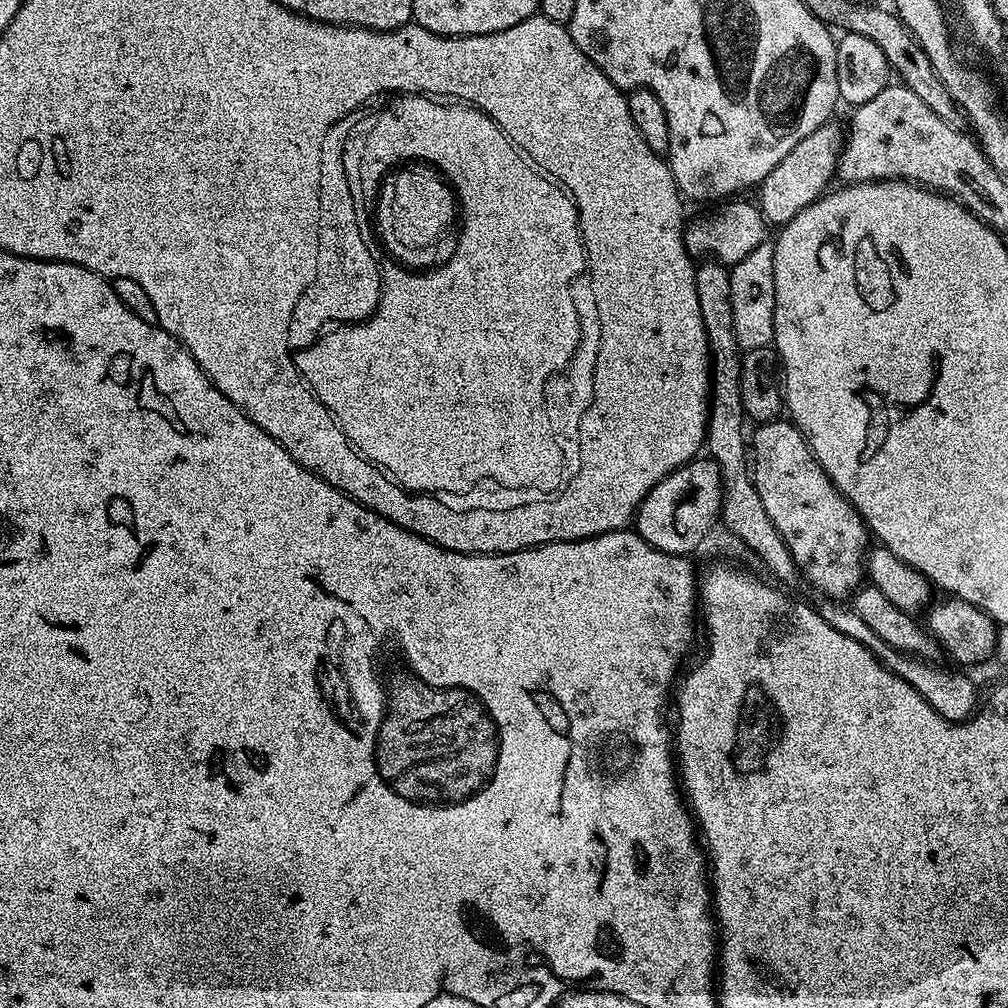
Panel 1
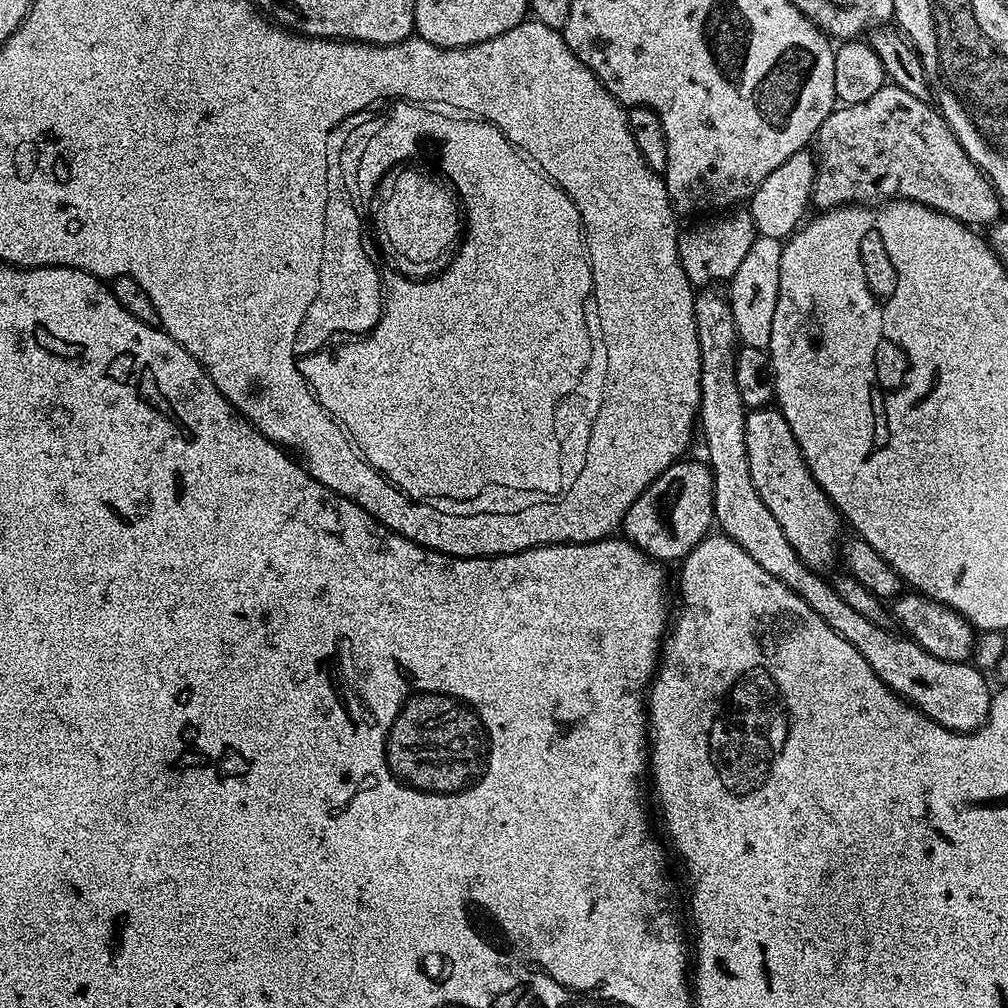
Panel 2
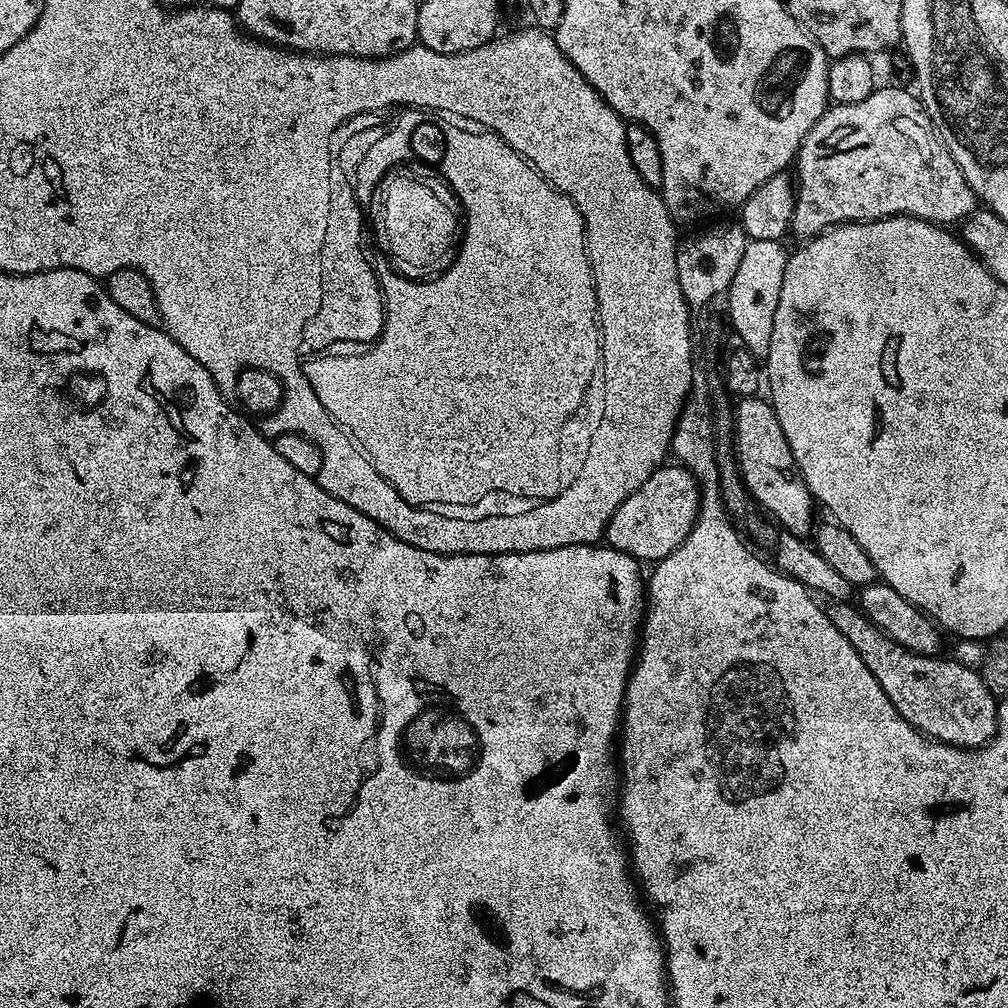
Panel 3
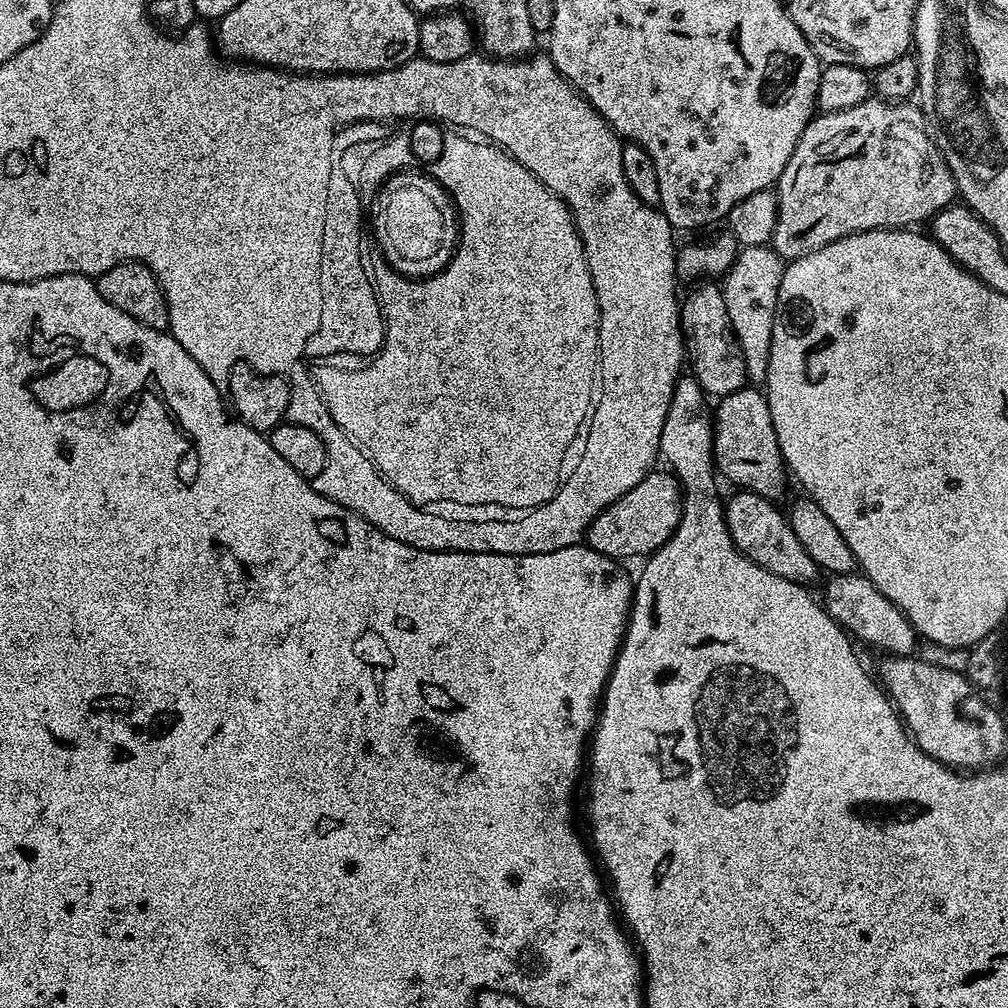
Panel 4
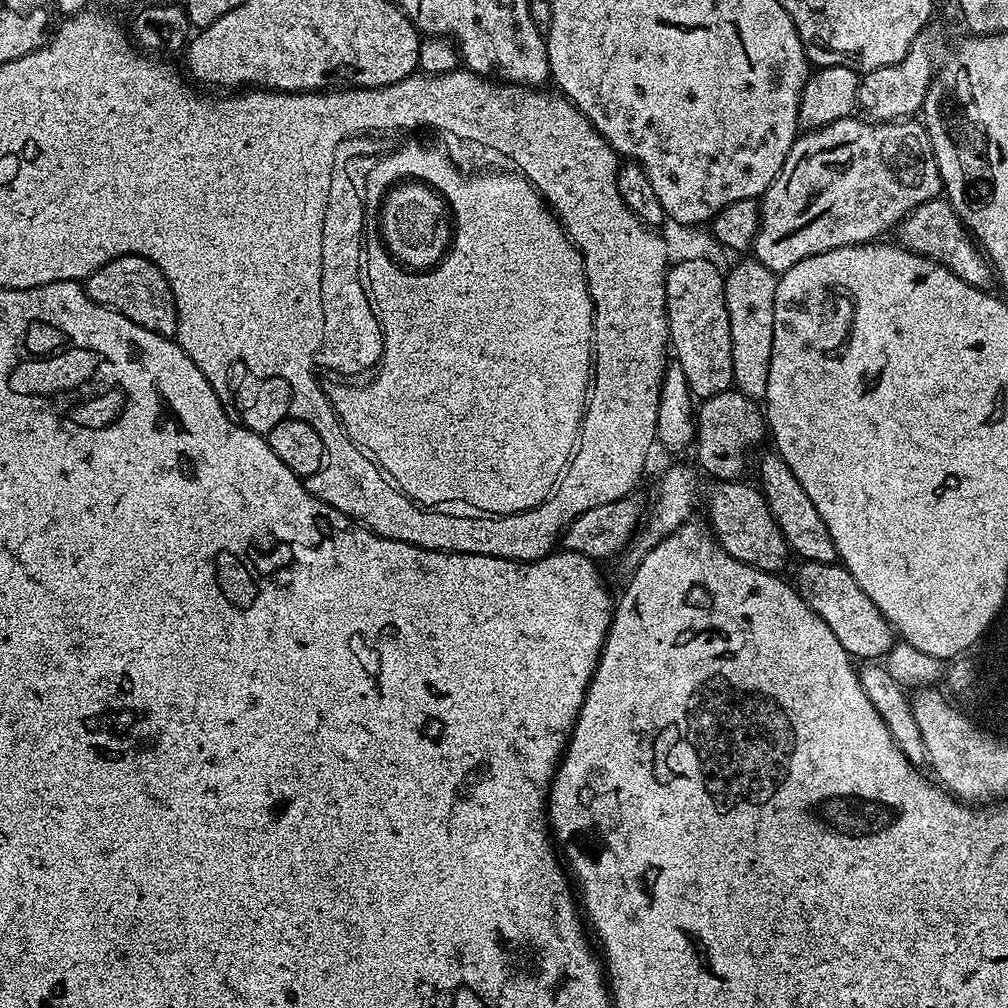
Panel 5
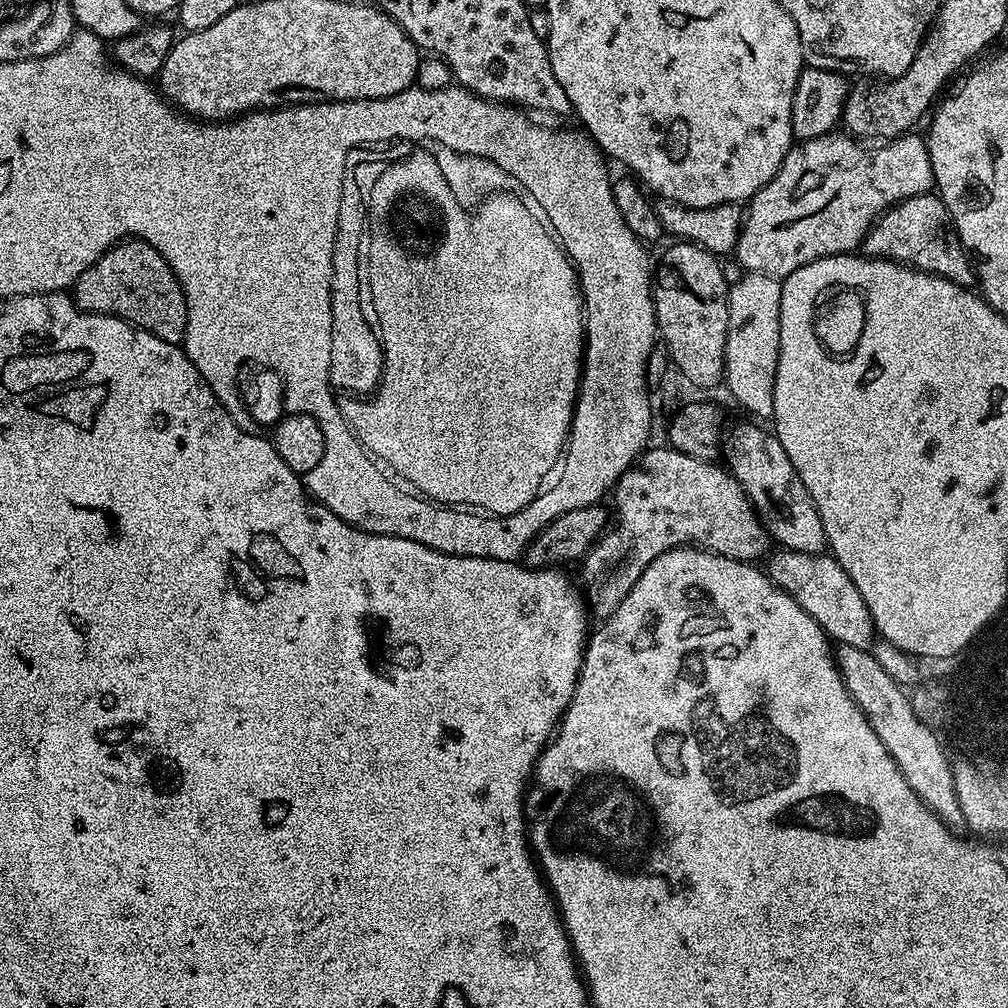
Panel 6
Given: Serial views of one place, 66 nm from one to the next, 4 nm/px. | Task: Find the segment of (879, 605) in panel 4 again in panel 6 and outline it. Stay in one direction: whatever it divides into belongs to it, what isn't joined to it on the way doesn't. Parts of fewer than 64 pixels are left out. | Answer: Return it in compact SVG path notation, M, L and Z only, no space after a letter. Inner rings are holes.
M774 552L767 557L769 560L766 574L776 583L777 588L790 594L790 598L794 598L794 602L798 602L798 606L802 606L802 610L806 610L806 614L810 614L814 622L818 622L829 641L859 648L868 648L873 643L874 629L868 607L864 605L850 574L846 574L846 570L836 561L835 556L824 552Z

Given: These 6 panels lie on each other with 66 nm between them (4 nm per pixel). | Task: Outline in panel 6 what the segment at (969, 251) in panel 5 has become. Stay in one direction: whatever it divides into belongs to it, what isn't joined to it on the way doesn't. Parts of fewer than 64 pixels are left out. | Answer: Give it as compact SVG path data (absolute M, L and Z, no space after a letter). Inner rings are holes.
M932 192L900 200L885 210L865 234L862 252L865 256L887 258L909 268L919 268L963 288L972 288L977 283L973 257L957 238L955 228L950 226L948 207Z

